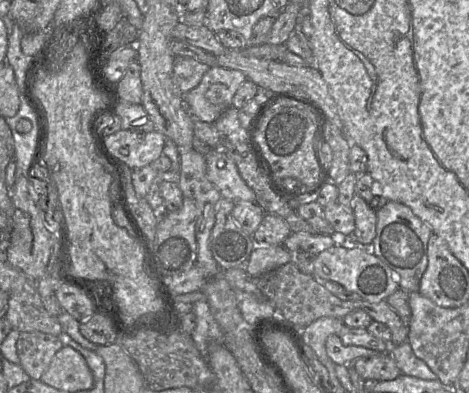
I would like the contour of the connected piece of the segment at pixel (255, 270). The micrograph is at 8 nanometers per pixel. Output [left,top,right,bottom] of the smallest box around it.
[246,240,293,278]

